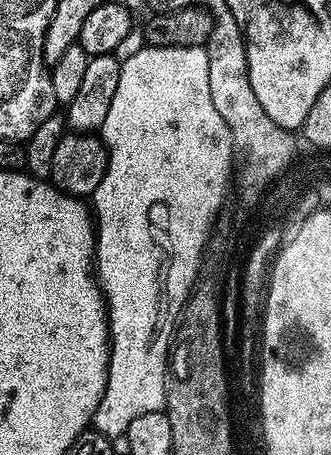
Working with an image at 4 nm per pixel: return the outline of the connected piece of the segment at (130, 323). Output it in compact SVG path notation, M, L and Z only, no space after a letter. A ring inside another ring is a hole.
M146 45L141 47L130 58L123 60L120 71L120 81L117 84L116 95L112 98L108 108L107 118L100 130L100 140L106 147L108 160L104 179L92 194L92 217L96 222L96 240L93 242L92 265L96 270L96 282L104 298L105 308L108 310L108 364L106 367L106 389L94 411L92 425L97 432L111 439L121 438L126 432L128 423L136 419L136 415L160 413L166 408L166 399L162 396L162 368L166 365L167 357L171 352L172 338L166 334L166 328L174 325L192 288L199 280L198 264L202 261L202 247L206 243L206 236L210 233L210 224L222 209L226 196L222 194L223 181L227 179L226 164L232 154L232 139L230 129L220 119L220 111L216 111L216 103L212 103L212 95L208 91L208 55L205 48L193 45L192 47L160 47Z

